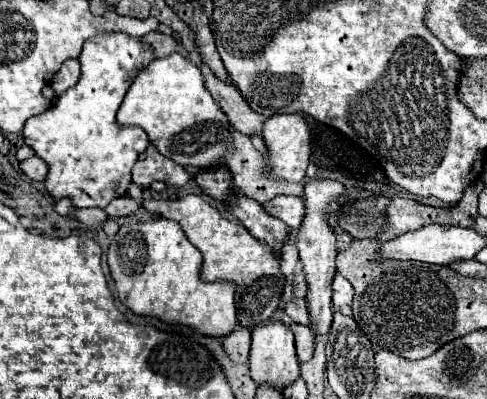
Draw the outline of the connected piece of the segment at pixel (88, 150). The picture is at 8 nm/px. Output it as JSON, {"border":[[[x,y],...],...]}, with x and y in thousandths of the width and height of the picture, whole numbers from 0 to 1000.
{"border":[[[226,80],[226,85],[201,85],[181,105],[172,105],[172,120],[160,150],[168,160],[164,201],[152,216],[144,216],[131,236],[123,236],[94,281],[86,281],[82,291],[57,296],[45,336],[49,336],[49,356],[99,411],[90,466],[111,501],[144,496],[152,521],[189,521],[189,516],[218,521],[234,496],[259,491],[263,466],[271,456],[271,436],[267,436],[271,416],[308,361],[292,321],[279,321],[279,316],[246,321],[238,306],[238,281],[255,251],[255,236],[275,206],[279,185],[304,155],[312,155],[316,140],[312,140],[312,125],[300,110],[292,110],[283,95]]]}

